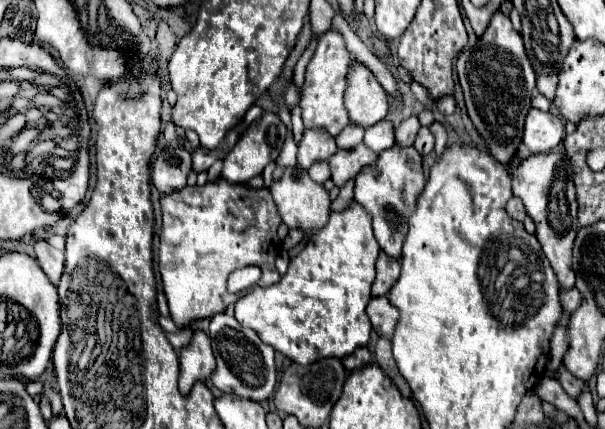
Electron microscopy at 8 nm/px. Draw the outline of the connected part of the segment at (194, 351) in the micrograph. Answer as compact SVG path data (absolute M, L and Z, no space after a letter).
M196 332L190 346L180 350L180 368L180 392L184 392L184 396L190 394L196 382L206 382L212 376L212 372L216 370L216 362L210 340L204 332Z

